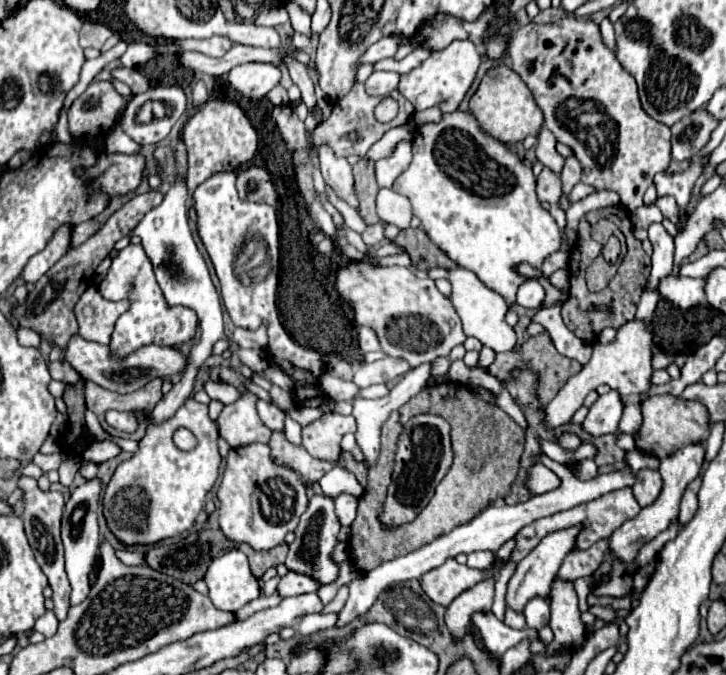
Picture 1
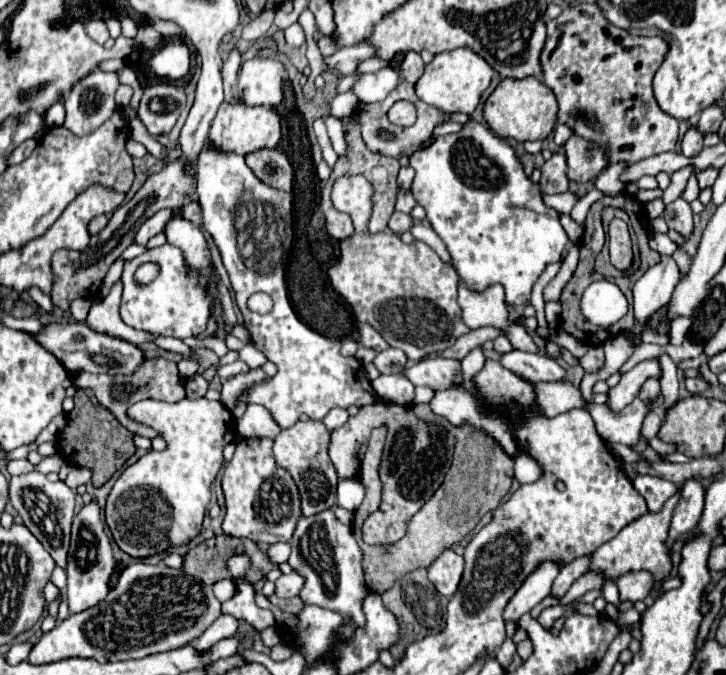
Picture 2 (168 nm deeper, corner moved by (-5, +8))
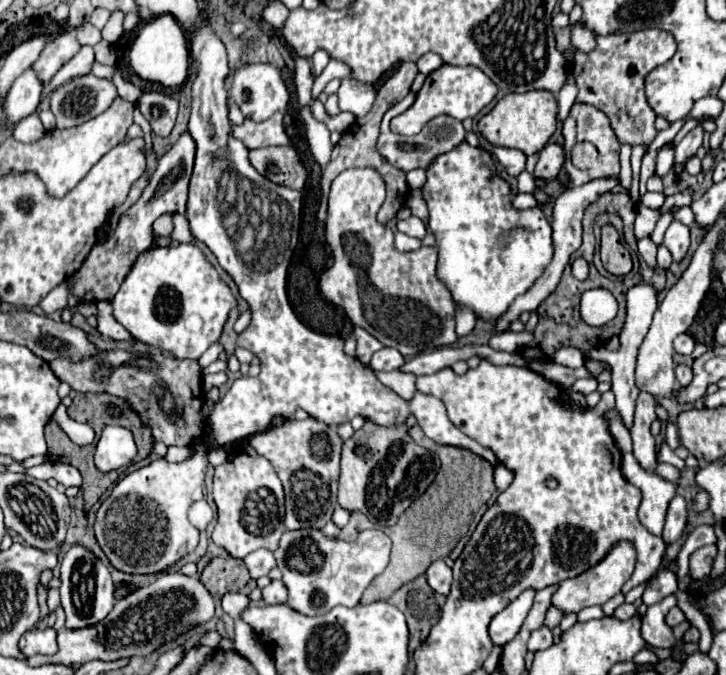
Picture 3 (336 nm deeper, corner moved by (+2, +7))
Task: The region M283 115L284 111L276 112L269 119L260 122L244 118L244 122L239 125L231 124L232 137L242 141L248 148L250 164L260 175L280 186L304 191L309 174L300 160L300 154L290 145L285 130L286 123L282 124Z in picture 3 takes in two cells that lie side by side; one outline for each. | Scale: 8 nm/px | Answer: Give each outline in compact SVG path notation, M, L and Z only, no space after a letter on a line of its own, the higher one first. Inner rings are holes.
M284 111L276 112L265 121L252 121L244 118L239 125L231 124L232 137L242 141L242 144L251 149L273 146L289 146L289 136L285 130L286 123L282 124Z
M293 146L249 150L250 164L260 175L283 187L304 191L309 176Z

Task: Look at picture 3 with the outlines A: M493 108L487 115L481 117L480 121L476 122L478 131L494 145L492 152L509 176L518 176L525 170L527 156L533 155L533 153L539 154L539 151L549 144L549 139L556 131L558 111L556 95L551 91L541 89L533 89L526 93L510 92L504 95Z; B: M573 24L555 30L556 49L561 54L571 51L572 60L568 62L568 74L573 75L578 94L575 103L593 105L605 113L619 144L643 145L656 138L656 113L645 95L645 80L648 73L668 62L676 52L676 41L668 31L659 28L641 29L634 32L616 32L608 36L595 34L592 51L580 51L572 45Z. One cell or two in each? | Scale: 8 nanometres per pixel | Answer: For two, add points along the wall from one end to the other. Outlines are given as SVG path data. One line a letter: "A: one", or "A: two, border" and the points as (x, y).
A: two, border (494, 146), (518, 148), (527, 155)
B: one

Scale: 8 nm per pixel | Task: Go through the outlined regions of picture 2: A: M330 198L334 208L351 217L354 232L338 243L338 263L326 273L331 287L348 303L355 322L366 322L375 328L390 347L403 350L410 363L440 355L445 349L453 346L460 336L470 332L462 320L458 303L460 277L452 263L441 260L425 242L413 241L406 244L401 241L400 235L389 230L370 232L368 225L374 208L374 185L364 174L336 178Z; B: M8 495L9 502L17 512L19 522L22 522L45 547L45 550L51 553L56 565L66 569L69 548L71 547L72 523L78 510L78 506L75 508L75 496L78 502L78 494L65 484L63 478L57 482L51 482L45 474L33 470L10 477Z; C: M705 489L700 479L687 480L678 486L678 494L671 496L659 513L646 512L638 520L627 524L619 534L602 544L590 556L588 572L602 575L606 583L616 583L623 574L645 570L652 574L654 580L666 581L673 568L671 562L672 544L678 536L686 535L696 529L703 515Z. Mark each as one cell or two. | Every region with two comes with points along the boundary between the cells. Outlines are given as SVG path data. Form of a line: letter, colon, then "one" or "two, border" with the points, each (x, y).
A: one
B: one
C: two, border (678, 492), (679, 497), (672, 509), (667, 532), (667, 543), (670, 546)

